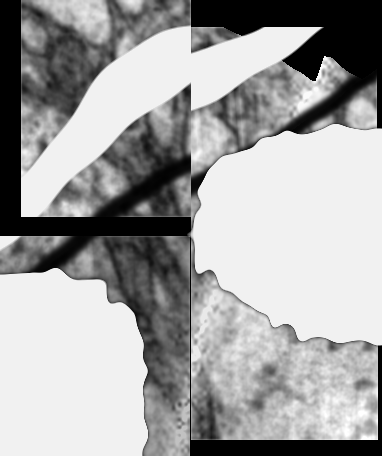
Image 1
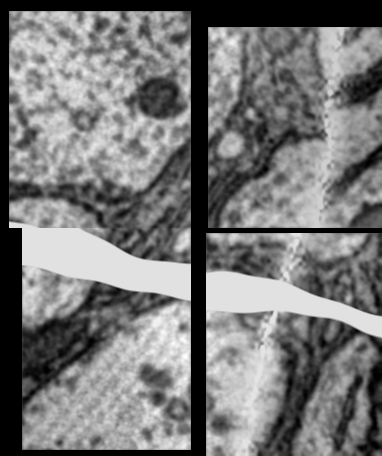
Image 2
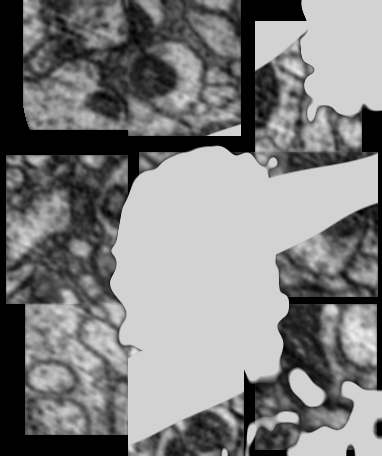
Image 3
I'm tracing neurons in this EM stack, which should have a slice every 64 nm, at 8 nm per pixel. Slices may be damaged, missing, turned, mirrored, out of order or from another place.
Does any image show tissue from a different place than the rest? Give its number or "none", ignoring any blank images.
3

